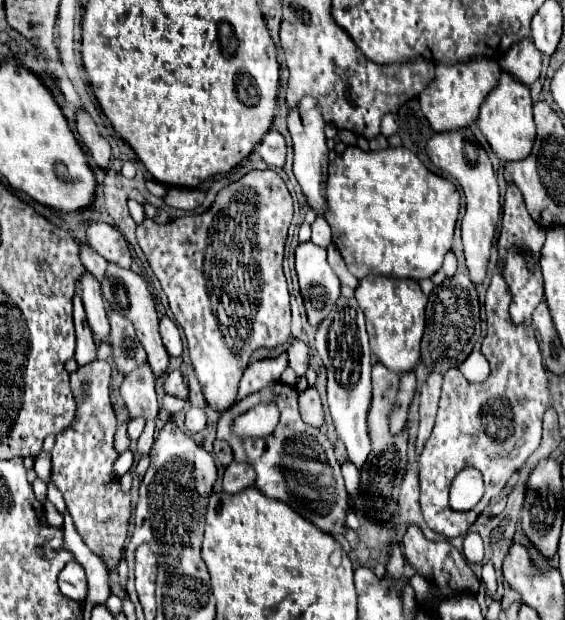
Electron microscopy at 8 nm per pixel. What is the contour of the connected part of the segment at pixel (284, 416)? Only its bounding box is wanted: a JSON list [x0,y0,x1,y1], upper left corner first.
[218,383,348,533]

